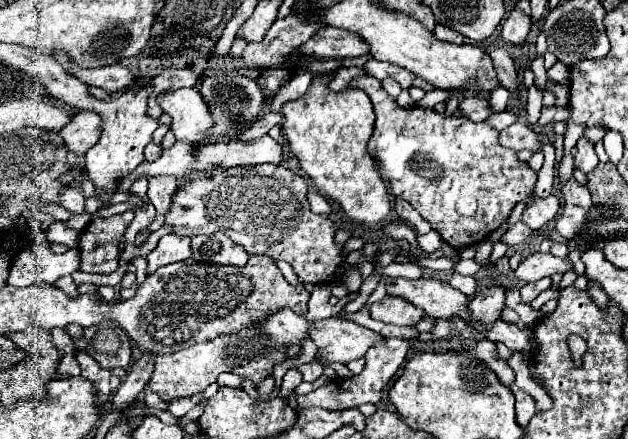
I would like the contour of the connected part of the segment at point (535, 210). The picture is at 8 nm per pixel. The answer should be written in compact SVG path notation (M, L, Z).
M555 194L535 200L531 204L527 204L525 212L523 212L523 222L531 228L531 230L539 230L543 224L547 224L549 220L555 218L555 214L559 212L559 198Z

